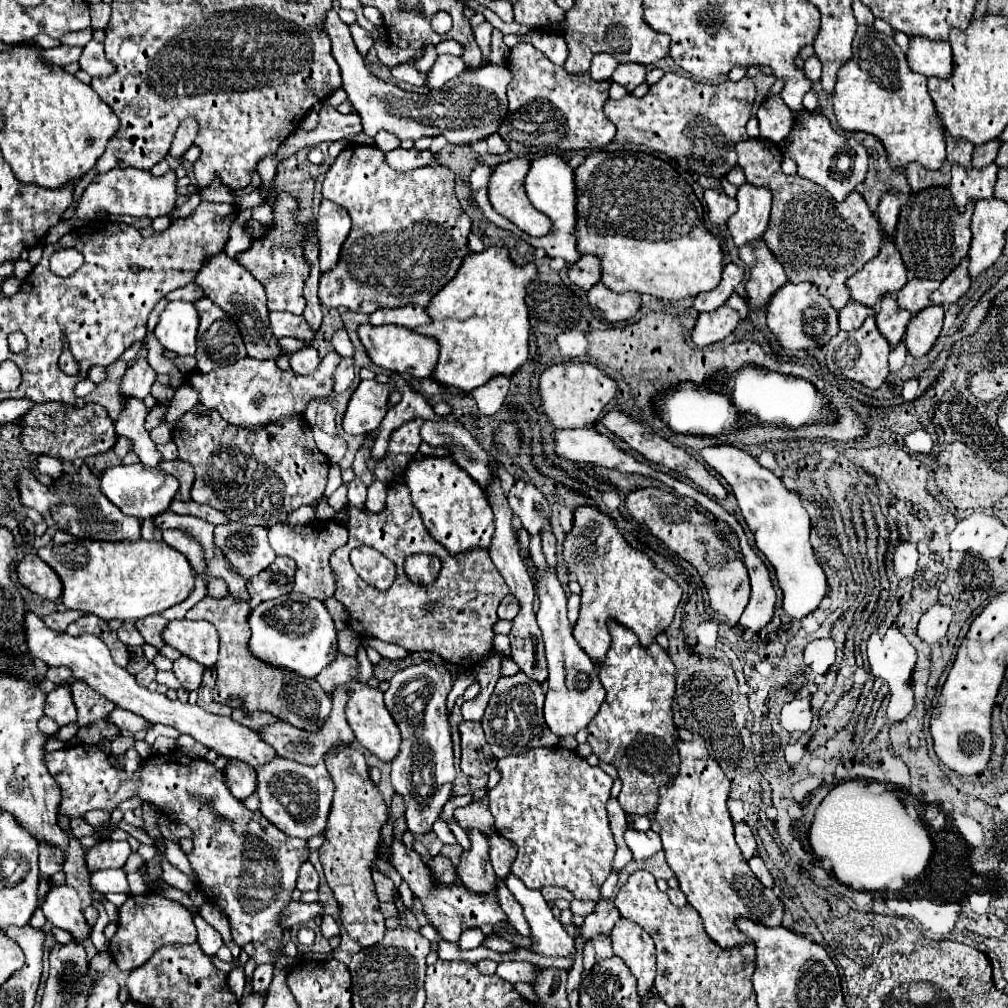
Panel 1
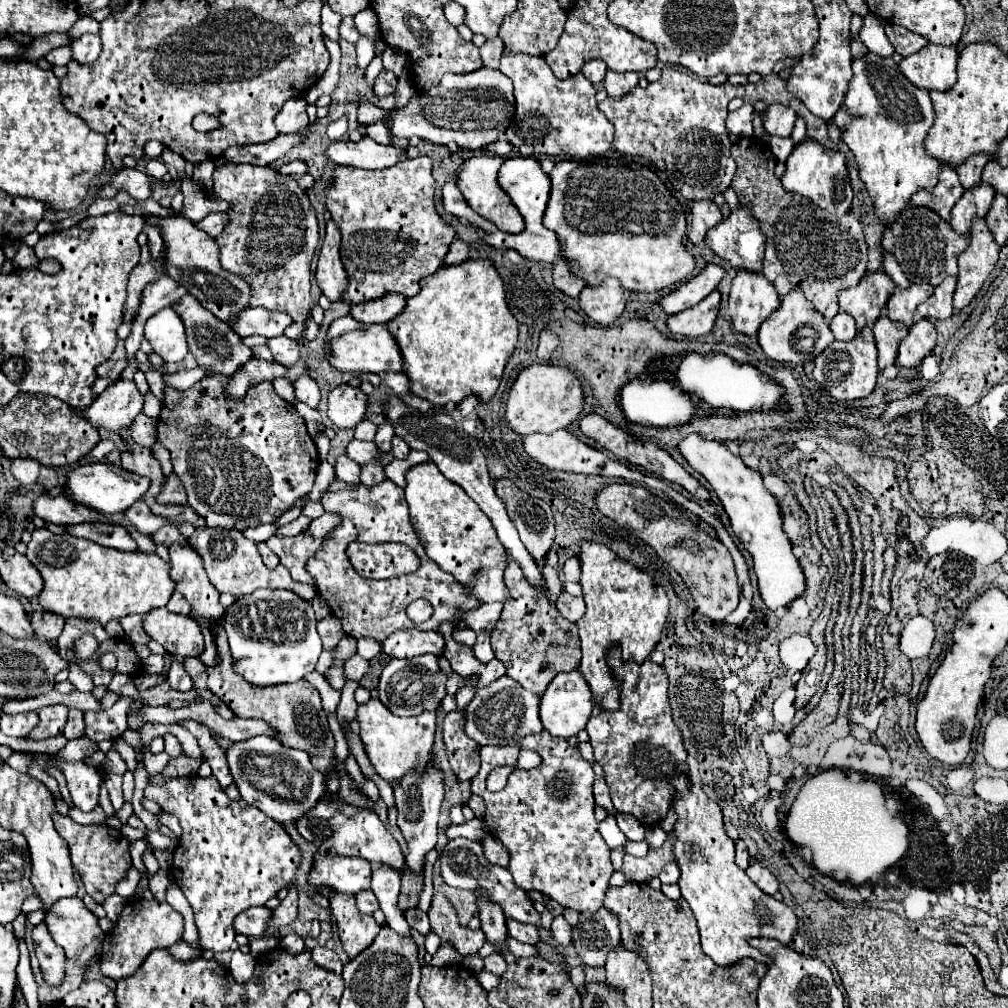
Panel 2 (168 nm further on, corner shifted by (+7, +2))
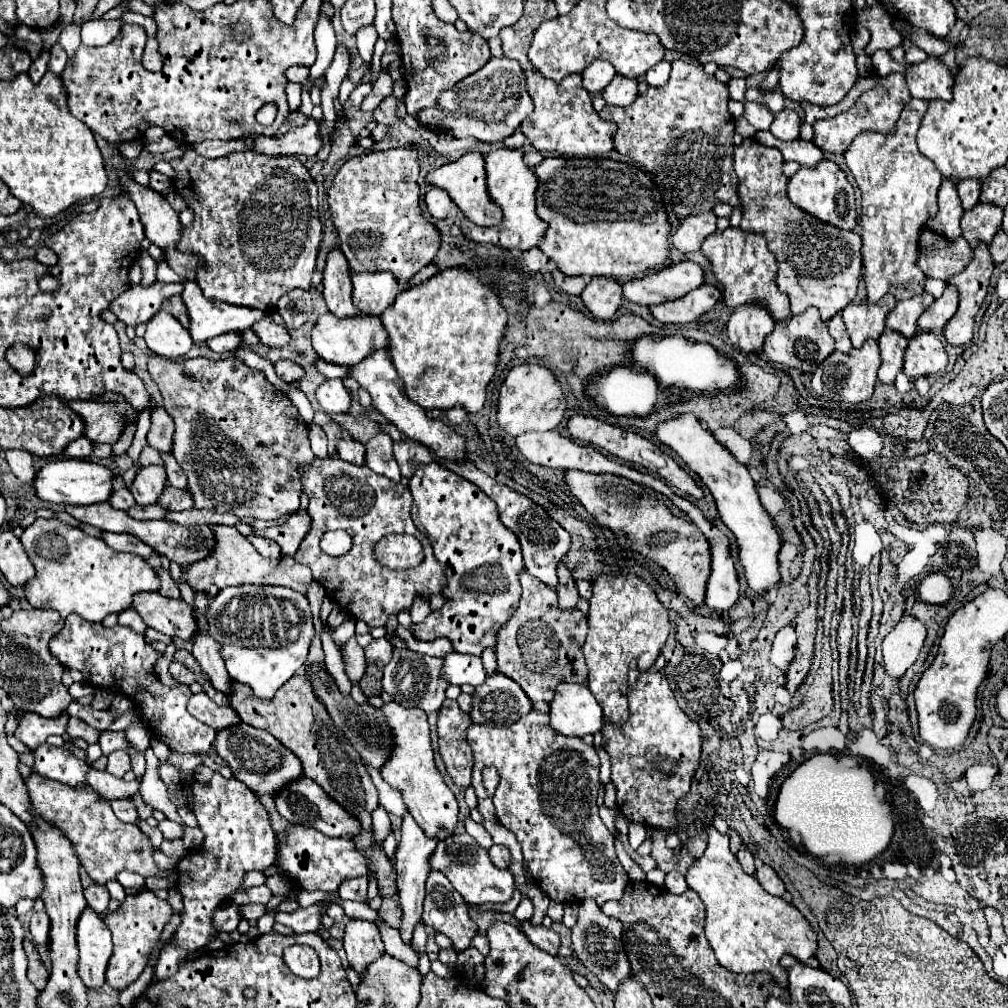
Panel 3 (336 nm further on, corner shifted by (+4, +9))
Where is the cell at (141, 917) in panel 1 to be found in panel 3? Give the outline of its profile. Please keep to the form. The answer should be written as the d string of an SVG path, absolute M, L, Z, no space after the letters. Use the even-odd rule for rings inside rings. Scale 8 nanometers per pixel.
M142 889L138 895L126 895L124 903L116 911L104 915L104 923L110 929L112 941L114 941L114 953L110 957L108 971L106 971L106 983L112 989L122 991L140 977L140 973L144 971L146 961L148 961L156 941L160 939L164 925L170 921L170 917L172 917L172 907L168 905L168 901L158 899L148 889Z

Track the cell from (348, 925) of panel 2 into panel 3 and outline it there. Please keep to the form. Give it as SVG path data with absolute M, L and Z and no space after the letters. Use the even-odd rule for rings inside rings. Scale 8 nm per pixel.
M350 921L342 943L348 963L358 975L364 975L368 965L386 953L380 931L372 921Z

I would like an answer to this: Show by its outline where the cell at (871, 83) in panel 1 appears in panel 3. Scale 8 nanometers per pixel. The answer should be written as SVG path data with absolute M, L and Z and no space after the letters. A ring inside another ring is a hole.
M912 99L910 105L902 111L902 117L898 119L898 133L894 137L882 137L878 133L860 133L848 151L844 153L846 165L852 171L856 185L862 193L862 265L864 265L864 283L866 283L866 299L868 303L878 303L886 293L892 293L898 301L916 297L924 293L926 275L922 269L918 269L918 241L922 235L922 229L928 225L928 219L932 219L938 211L936 195L938 187L942 183L942 177L938 177L938 169L926 161L918 153L916 147L916 133L920 129L920 121L928 109L928 101Z

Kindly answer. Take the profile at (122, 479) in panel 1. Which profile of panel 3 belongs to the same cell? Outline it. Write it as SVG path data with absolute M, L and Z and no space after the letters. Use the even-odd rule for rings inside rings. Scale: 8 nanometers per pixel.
M58 459L58 461L50 461L48 465L36 471L34 489L38 499L52 505L92 505L92 503L108 501L112 479L114 479L112 471L98 463L90 463L82 459Z

